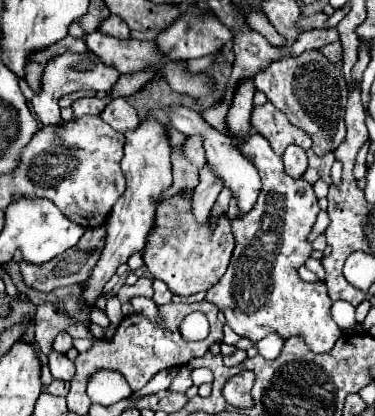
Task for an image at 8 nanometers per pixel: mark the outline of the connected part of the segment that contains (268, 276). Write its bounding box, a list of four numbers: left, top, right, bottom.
[205,135,341,351]

